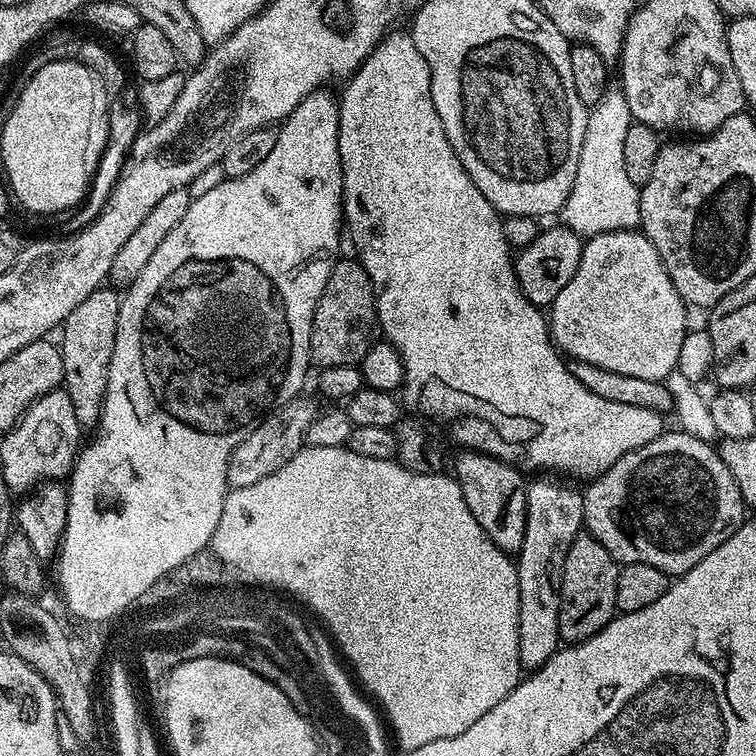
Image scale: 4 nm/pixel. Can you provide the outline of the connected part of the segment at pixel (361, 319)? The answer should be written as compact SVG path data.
M337 259L330 270L326 290L322 290L322 298L318 298L318 306L314 310L308 355L317 369L359 365L378 332L376 290L359 259L344 259Z

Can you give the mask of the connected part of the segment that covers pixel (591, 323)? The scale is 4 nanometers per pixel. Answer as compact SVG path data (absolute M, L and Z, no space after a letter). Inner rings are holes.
M627 228L617 232L603 232L584 240L582 258L578 262L578 270L574 270L574 278L570 278L570 282L566 282L566 286L562 286L562 294L558 294L558 298L554 298L554 302L550 306L550 331L557 349L573 361L590 362L590 366L602 366L602 370L610 370L614 374L630 374L630 378L664 382L671 372L676 371L678 353L682 350L682 338L690 331L687 311L689 312L689 309L678 294L674 282L670 282L670 274L666 274L666 266L658 254L658 250L654 250L650 238L646 238L643 231Z

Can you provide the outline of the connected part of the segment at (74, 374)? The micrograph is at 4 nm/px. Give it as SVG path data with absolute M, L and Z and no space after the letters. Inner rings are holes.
M115 287L96 288L89 296L82 298L74 310L70 310L62 325L64 333L58 339L64 367L62 387L70 394L70 402L74 402L74 414L78 414L78 422L82 426L95 425L104 408L104 391L114 350L121 299L121 293Z

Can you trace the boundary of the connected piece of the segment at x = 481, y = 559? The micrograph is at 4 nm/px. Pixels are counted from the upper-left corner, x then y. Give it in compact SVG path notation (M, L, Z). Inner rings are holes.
M305 446L296 452L282 467L274 470L274 474L262 478L262 482L254 482L254 486L244 486L244 493L230 497L228 508L226 509L226 518L221 520L221 531L222 533L219 534L219 546L222 549L221 557L224 560L229 560L230 564L235 566L235 568L244 568L247 576L284 580L286 586L292 587L293 591L306 594L306 598L310 602L314 602L315 608L320 608L324 611L324 617L328 620L328 624L332 624L332 632L336 632L336 636L340 636L340 644L346 644L349 656L351 656L352 660L356 660L361 673L369 679L369 684L372 684L372 688L376 688L376 692L380 692L380 700L384 700L384 704L388 704L388 712L392 712L392 717L388 719L387 723L390 725L390 728L396 731L396 740L405 748L405 753L411 754L416 748L426 746L430 742L441 740L442 738L454 738L454 734L462 734L466 730L470 730L470 726L474 726L474 722L478 722L478 718L482 718L482 714L486 714L486 710L494 710L494 706L498 706L498 702L505 700L510 694L510 690L514 690L516 685L520 683L522 679L520 654L518 652L518 606L520 605L520 599L518 598L516 565L513 557L496 546L494 542L490 542L490 538L484 533L482 526L478 526L478 518L474 518L474 514L470 514L470 506L466 506L466 498L451 475L418 474L417 472L406 470L403 466L396 463L395 459L362 458L362 454L354 454L347 446L343 448Z

